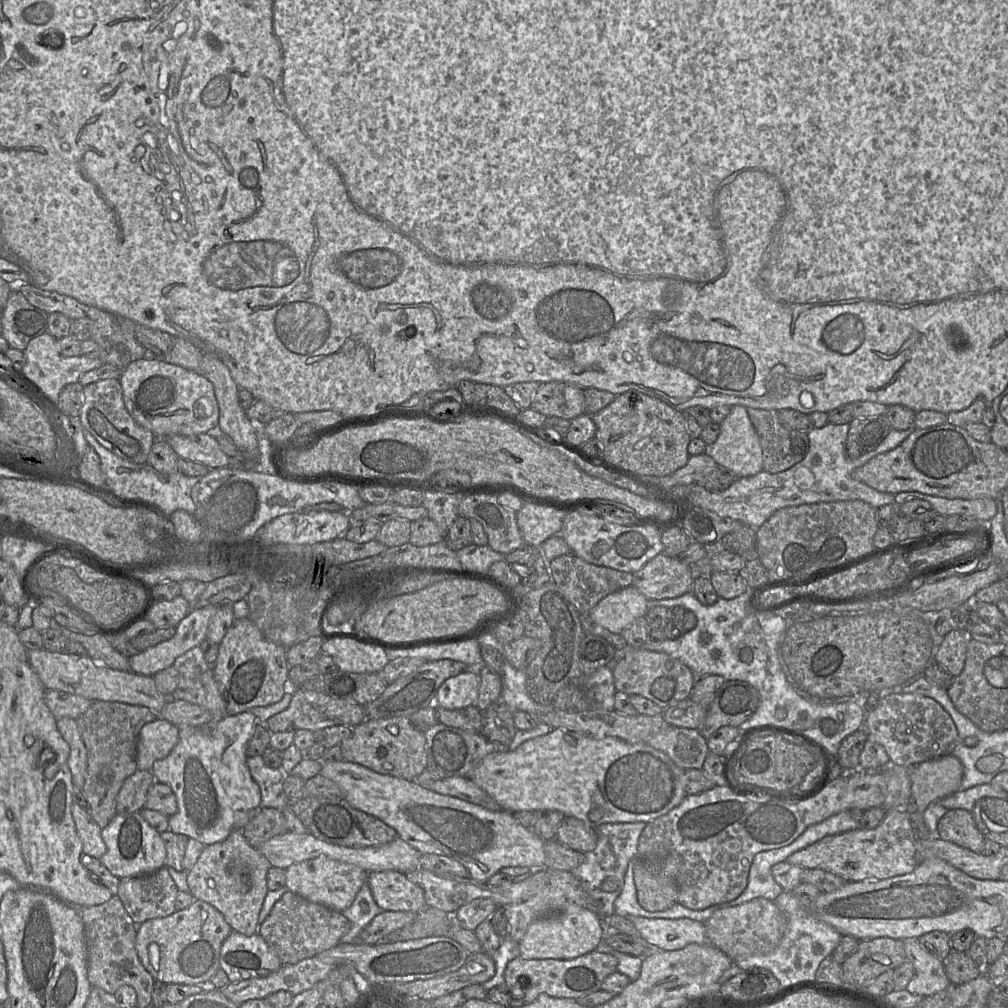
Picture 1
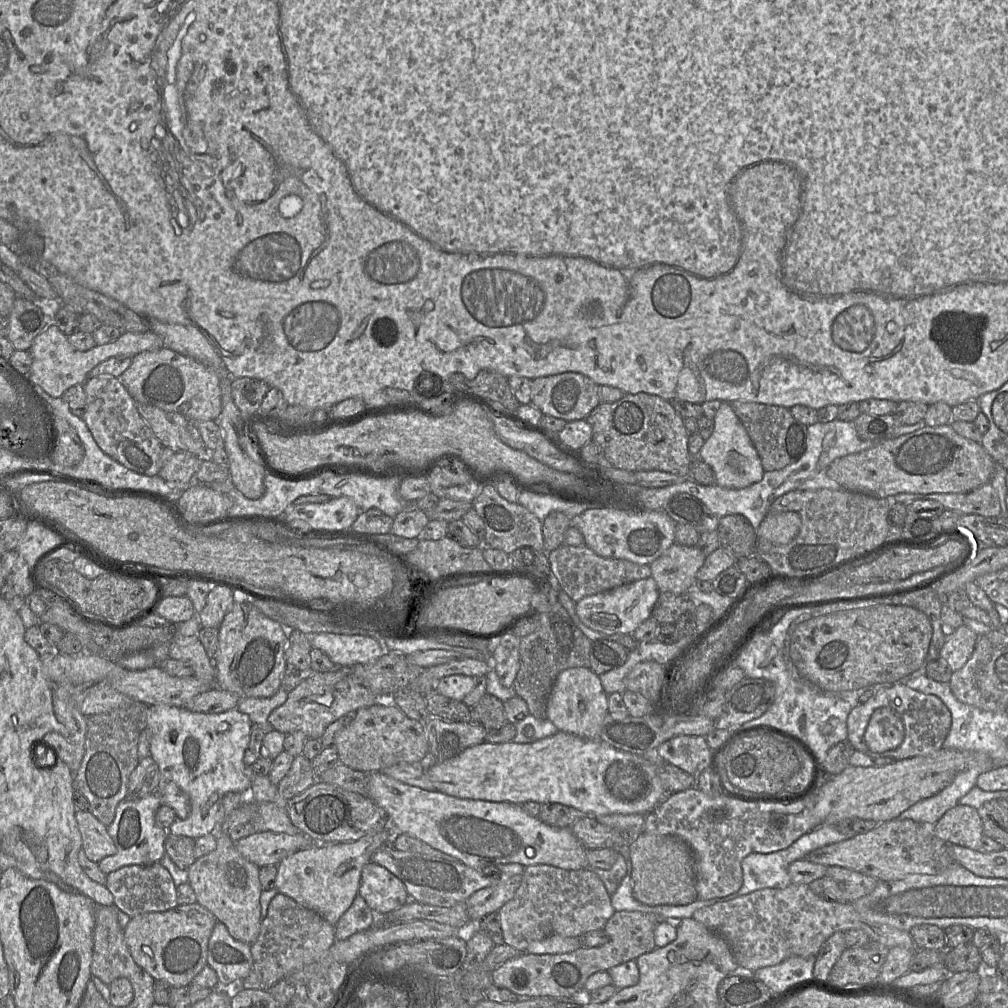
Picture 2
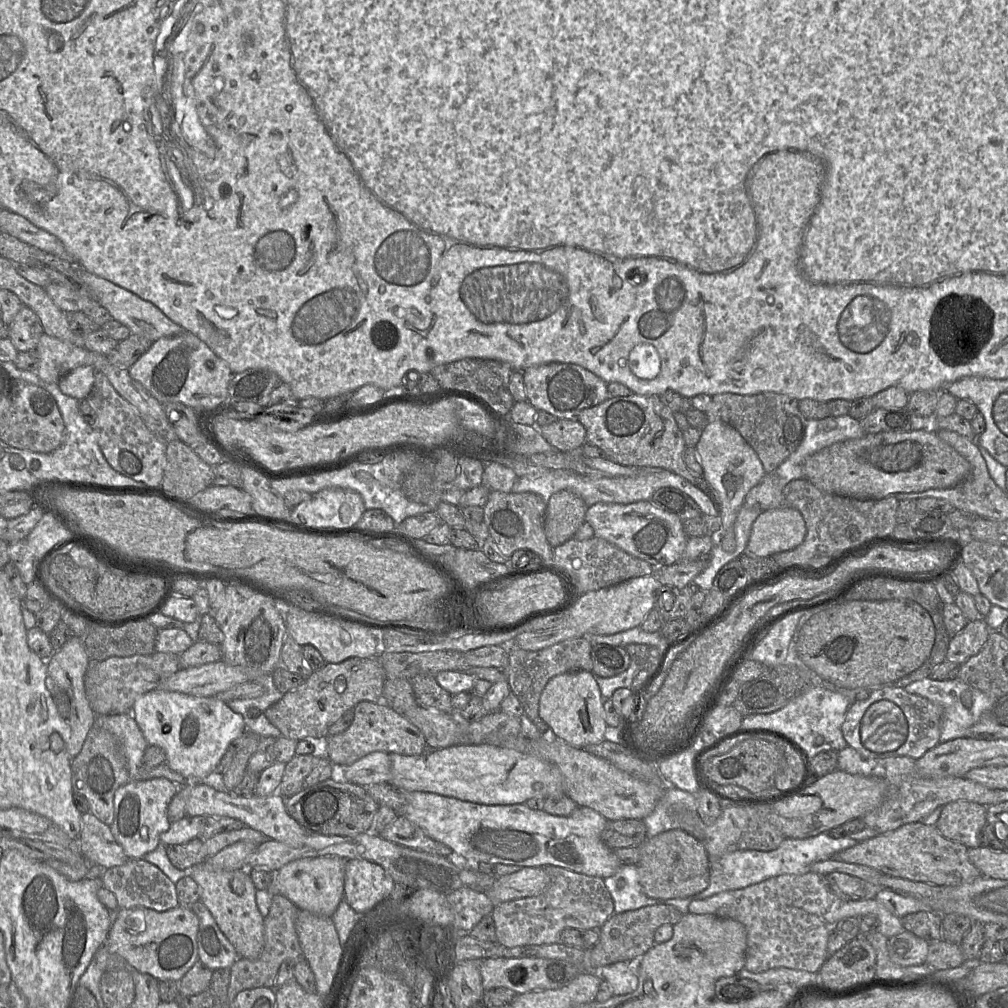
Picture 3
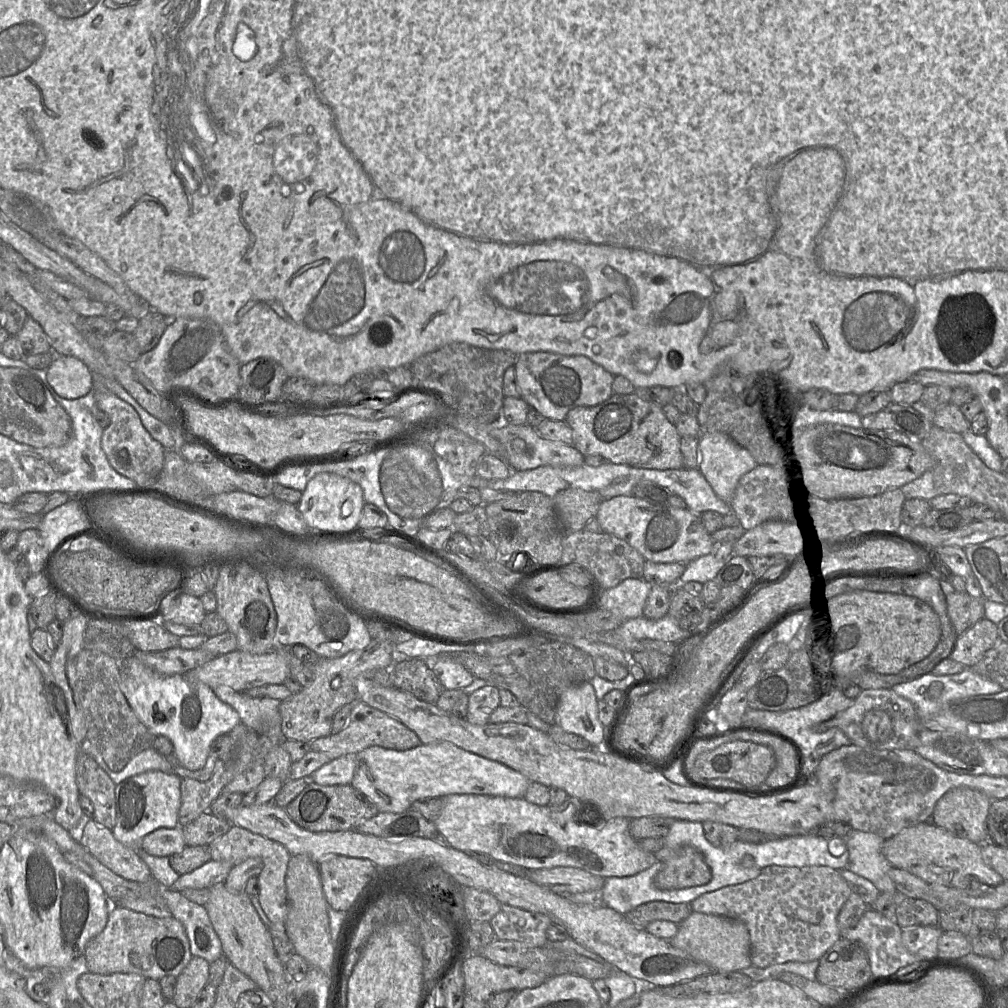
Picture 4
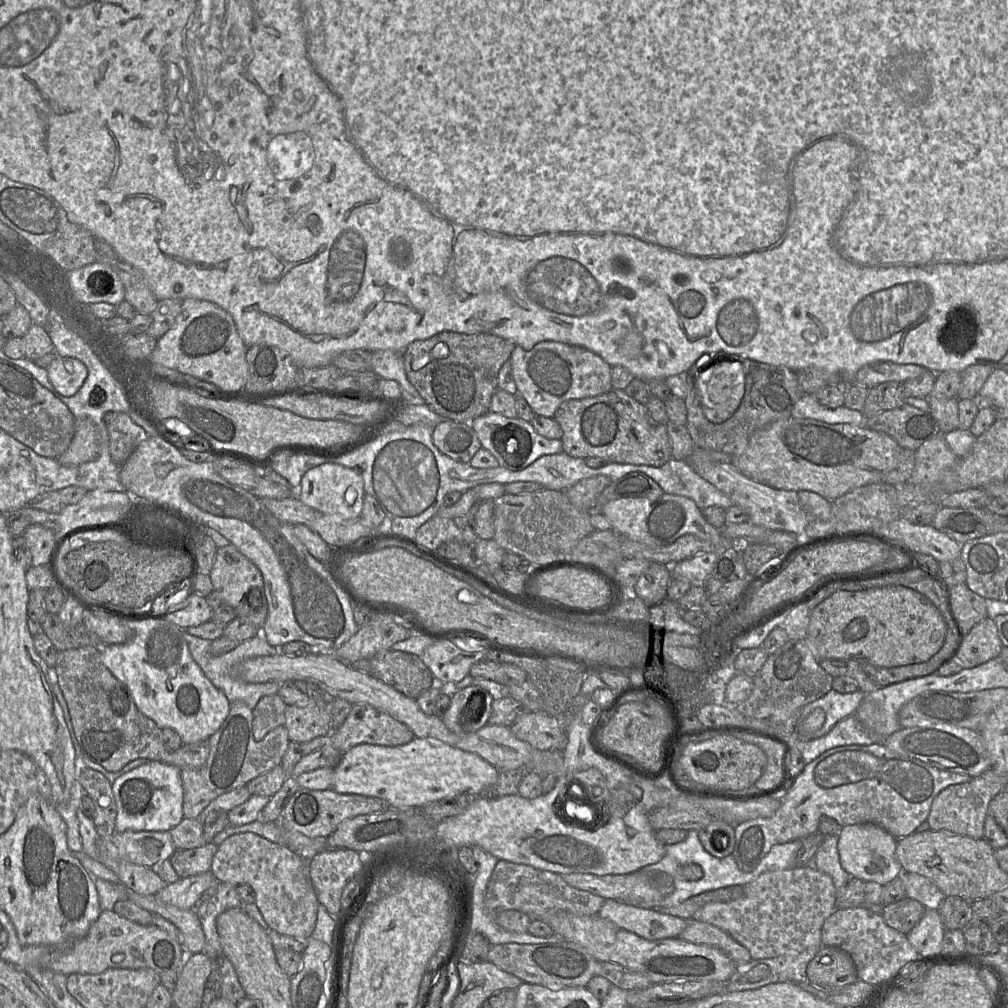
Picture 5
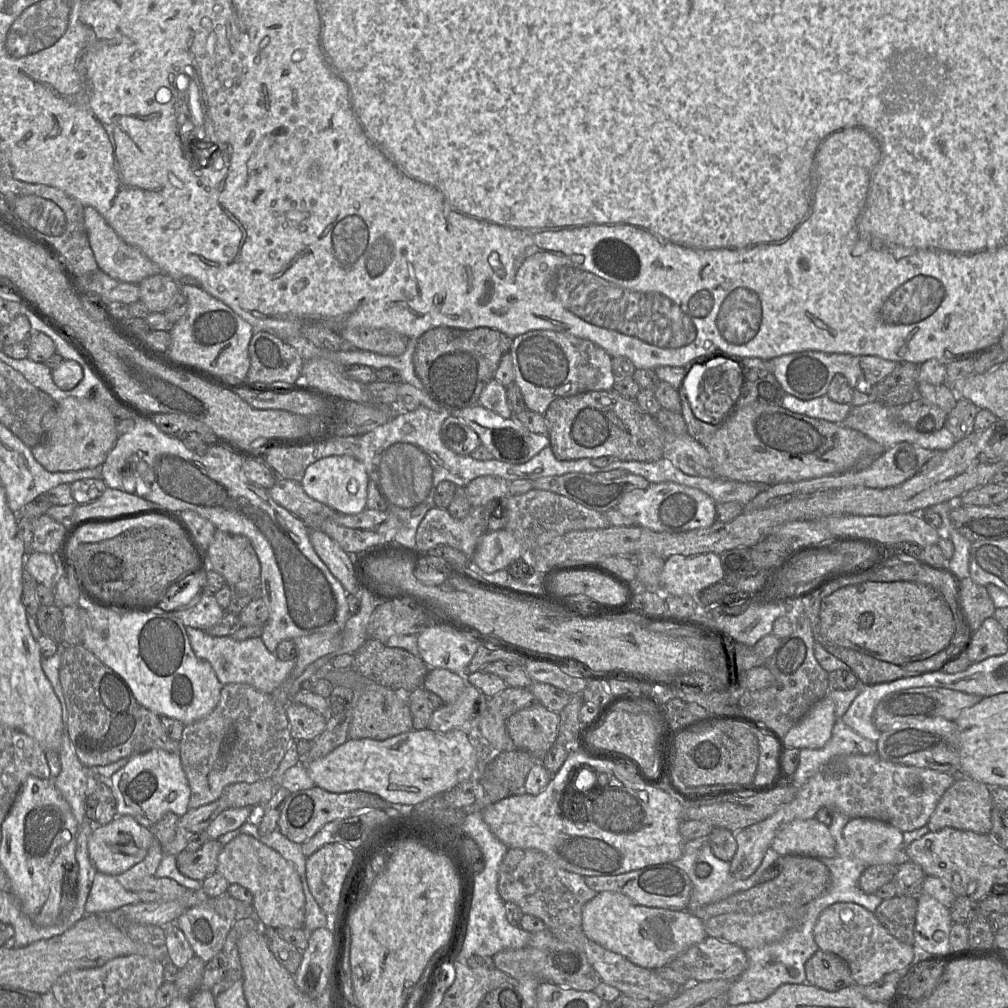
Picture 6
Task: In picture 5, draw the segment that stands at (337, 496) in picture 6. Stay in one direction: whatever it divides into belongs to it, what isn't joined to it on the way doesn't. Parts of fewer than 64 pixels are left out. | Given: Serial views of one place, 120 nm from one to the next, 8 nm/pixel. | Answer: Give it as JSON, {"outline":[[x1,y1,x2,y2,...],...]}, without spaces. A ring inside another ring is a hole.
{"outline":[[327,462,309,469,302,477,294,495,306,505,324,514,337,515,344,519,359,518,365,495,364,480,360,471,334,462]]}

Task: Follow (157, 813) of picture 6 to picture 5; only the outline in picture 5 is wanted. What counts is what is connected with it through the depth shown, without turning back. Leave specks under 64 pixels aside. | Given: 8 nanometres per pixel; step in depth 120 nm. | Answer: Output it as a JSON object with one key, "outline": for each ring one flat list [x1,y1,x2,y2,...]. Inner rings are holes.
{"outline":[[149,761,118,777,112,791,117,807,116,833,170,831,184,819,181,770,173,765]]}

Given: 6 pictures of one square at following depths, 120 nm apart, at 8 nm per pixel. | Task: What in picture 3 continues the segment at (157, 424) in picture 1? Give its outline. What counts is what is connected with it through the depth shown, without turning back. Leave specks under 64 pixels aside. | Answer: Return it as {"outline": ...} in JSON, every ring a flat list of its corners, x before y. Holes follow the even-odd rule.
{"outline":[[188,331,160,338,130,368,130,376,160,403,181,403,206,417,227,404,234,373,202,340]]}

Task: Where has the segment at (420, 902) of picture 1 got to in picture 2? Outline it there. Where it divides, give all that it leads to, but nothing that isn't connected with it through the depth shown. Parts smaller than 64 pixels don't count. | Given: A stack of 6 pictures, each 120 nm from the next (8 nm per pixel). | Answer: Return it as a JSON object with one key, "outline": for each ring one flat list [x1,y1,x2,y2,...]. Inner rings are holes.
{"outline":[[371,861,362,869,358,894,377,913,378,921,411,900,404,883,398,877]]}

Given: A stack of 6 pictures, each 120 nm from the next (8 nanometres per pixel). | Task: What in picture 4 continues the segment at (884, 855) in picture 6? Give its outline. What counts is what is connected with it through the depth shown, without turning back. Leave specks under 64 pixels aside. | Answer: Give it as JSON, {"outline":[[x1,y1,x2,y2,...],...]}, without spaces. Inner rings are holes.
{"outline":[[851,830,845,839,848,850,847,869,869,880,879,892,897,892,889,876,893,867,882,853,885,839,877,834]]}

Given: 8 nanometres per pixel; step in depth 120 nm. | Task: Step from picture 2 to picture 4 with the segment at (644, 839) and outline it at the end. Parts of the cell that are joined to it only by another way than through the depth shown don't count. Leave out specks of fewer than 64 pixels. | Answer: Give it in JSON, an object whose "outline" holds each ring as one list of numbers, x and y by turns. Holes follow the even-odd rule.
{"outline":[[682,846,663,863,654,883,659,889,673,890,704,885,711,878,703,854,692,846]]}

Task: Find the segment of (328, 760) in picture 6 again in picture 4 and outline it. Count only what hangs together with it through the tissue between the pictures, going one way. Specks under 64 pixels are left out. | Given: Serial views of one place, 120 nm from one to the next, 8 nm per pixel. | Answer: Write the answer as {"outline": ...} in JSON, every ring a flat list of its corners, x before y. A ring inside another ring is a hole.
{"outline":[[450,742,420,744,405,751,371,746,356,754,356,770,351,785,369,798,379,812,400,813,418,800,439,798,451,794,475,794,521,798,530,780,521,773,490,759,468,752]]}

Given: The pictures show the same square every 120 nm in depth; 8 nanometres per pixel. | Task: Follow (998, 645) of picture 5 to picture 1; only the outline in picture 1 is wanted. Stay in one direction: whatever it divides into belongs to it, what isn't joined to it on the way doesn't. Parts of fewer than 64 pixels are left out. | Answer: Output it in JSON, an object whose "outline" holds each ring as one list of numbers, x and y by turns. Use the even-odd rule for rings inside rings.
{"outline":[[957,628,950,631,935,654,935,662,954,677,960,675,965,667,970,640,969,630]]}

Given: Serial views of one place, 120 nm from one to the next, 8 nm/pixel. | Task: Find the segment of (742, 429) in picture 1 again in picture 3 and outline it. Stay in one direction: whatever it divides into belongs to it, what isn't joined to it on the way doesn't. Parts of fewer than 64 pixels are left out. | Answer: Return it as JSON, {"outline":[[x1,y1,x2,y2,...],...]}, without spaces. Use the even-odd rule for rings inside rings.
{"outline":[[713,421,702,430,700,439,695,446,703,468,702,477,714,494,722,520,722,533,716,544,727,551,736,547,735,521,744,504,748,492,765,476,763,465,754,449,745,441,741,434,722,421]]}

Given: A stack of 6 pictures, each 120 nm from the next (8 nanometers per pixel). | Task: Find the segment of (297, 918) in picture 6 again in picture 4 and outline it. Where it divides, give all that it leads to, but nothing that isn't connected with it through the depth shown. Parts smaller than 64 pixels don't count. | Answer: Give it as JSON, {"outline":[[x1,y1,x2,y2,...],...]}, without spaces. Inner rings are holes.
{"outline":[[232,826,230,830,214,840,210,845,211,859,227,861,237,865,252,857,260,857,263,869,257,876,259,883,259,903,272,923,285,924,287,914,286,872,291,858,289,851,280,843,255,834,245,828]]}

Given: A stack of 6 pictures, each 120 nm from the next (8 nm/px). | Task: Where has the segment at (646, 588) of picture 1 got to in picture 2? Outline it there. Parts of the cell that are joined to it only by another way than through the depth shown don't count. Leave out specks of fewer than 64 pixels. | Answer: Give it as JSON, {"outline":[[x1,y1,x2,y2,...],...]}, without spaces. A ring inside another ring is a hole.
{"outline":[[671,545,651,564,651,577,659,591,686,594,694,585,706,556,697,546]]}

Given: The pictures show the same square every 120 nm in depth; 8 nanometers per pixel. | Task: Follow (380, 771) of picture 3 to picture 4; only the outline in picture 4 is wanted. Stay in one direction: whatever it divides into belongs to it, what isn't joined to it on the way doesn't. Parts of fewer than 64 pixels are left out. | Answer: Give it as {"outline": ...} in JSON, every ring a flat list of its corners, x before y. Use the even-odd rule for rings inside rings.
{"outline":[[356,754,343,755,331,760,312,775,313,783,330,785,349,785,356,770]]}

